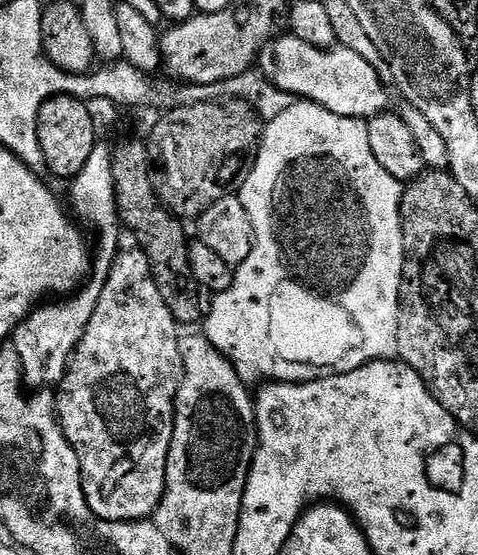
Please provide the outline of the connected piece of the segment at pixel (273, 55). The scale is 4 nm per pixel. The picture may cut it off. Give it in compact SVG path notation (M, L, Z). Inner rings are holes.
M279 35L264 47L257 65L264 77L295 99L312 101L342 117L370 119L384 112L388 105L387 89L367 59L352 49L318 49L295 36Z

